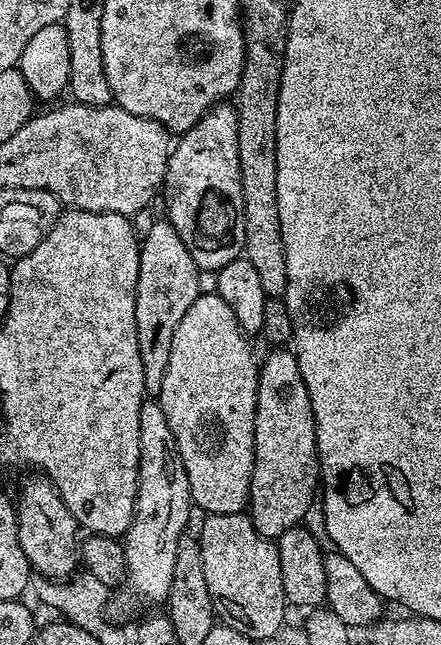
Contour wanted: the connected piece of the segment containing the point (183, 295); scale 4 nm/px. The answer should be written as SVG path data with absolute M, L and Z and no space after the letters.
M156 218L150 234L140 241L140 265L138 286L134 302L134 322L138 330L138 354L142 354L142 378L149 397L159 397L162 378L166 378L166 366L170 366L170 345L174 343L174 330L182 322L186 310L202 294L201 269L197 268L186 242L178 238L178 230L166 218Z

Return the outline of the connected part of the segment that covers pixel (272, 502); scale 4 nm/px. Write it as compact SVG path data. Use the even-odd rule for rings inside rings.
M284 346L277 347L265 360L263 357L258 371L260 377L256 395L256 461L248 491L247 507L258 534L275 538L303 521L321 483L320 459L316 449L314 410L310 406L306 382L302 382L302 370L298 370L296 353Z

